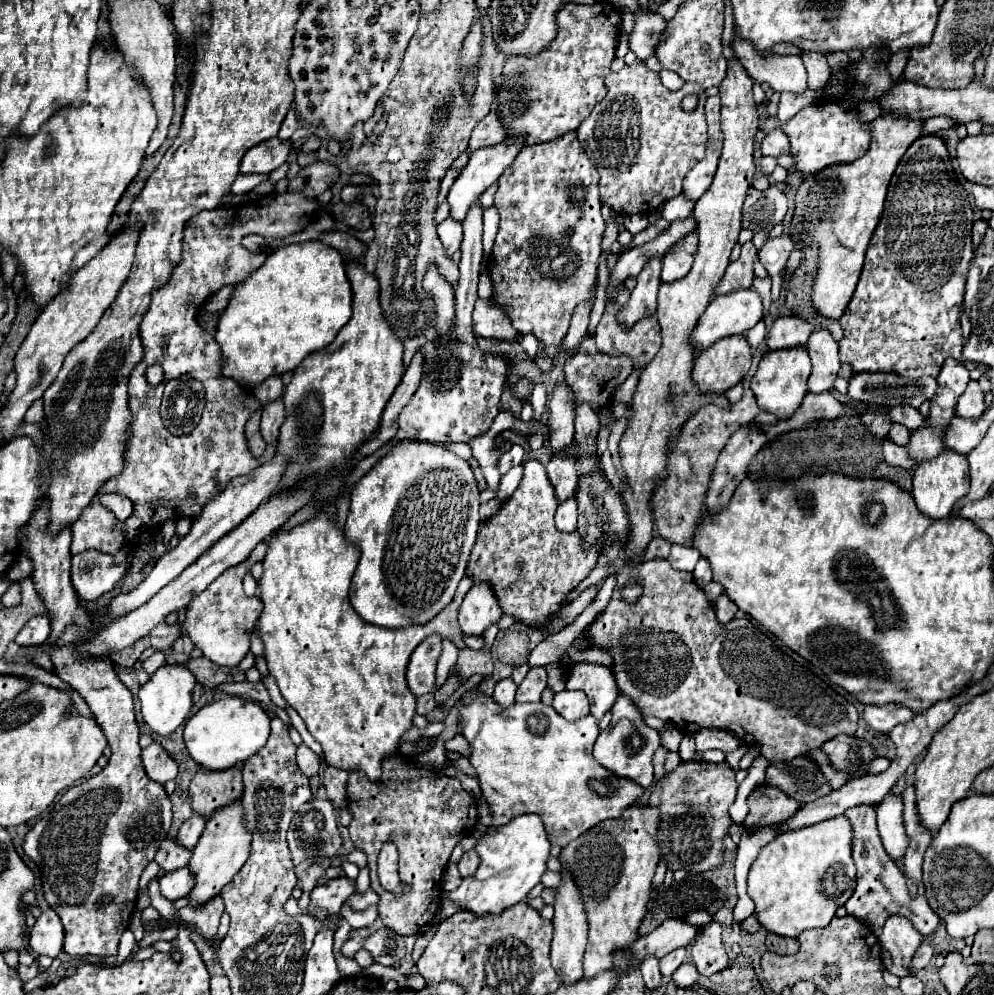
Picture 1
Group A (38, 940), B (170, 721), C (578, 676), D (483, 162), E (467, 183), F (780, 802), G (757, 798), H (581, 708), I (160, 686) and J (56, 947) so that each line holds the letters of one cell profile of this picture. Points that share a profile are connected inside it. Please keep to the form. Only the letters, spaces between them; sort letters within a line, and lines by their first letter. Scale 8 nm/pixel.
A J
B I
C
D E
F G
H

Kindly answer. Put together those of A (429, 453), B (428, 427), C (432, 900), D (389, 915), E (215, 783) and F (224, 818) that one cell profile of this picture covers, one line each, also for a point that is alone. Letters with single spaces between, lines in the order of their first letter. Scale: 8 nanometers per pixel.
A
B
C D
E
F

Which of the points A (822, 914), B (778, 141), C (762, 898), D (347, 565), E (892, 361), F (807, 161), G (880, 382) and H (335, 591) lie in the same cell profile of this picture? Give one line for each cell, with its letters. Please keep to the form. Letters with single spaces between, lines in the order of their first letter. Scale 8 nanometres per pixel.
A C
B
D H
E
F
G

